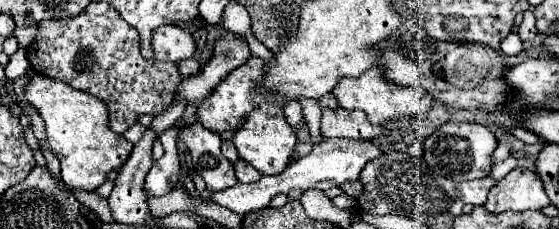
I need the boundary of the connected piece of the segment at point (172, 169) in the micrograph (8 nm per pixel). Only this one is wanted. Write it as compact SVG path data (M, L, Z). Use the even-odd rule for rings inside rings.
M168 128L160 140L164 146L164 156L156 160L146 176L146 192L150 196L162 196L168 194L176 182L182 178L180 162L178 162L178 150L176 150L176 140L178 140L178 128Z

